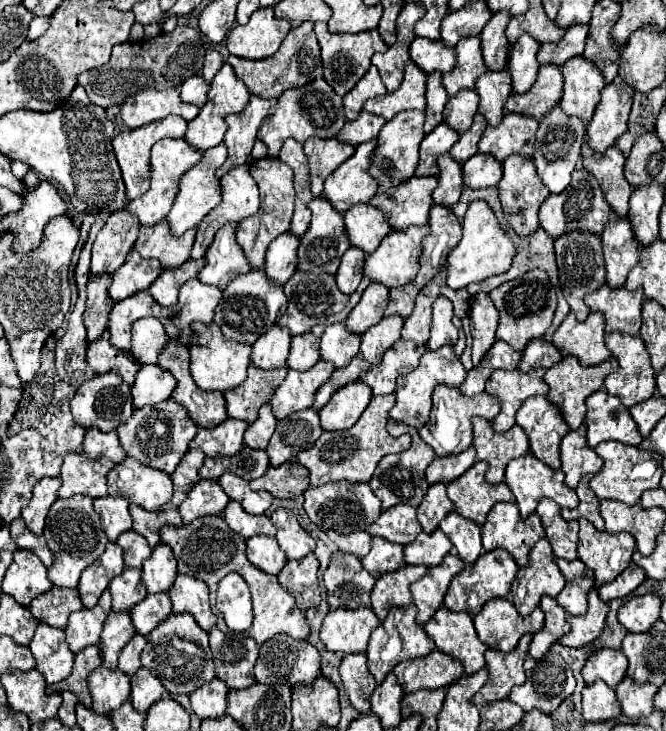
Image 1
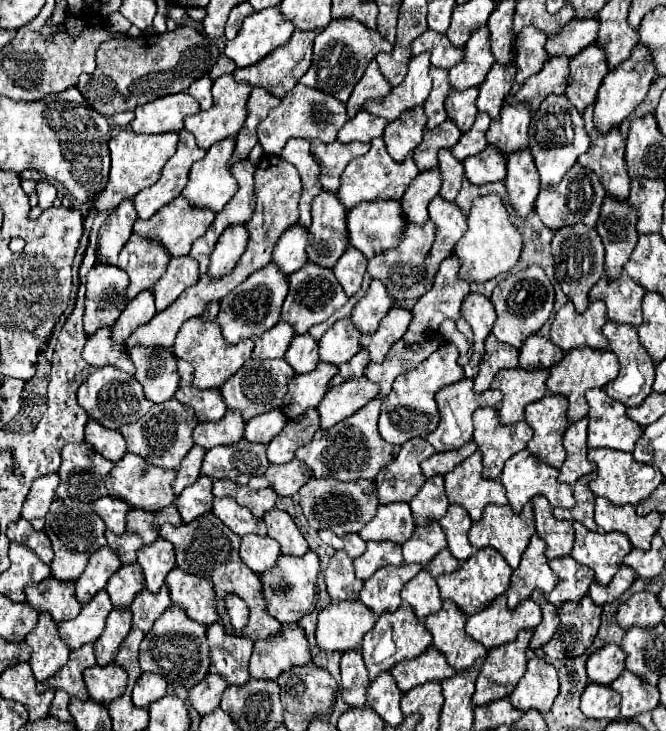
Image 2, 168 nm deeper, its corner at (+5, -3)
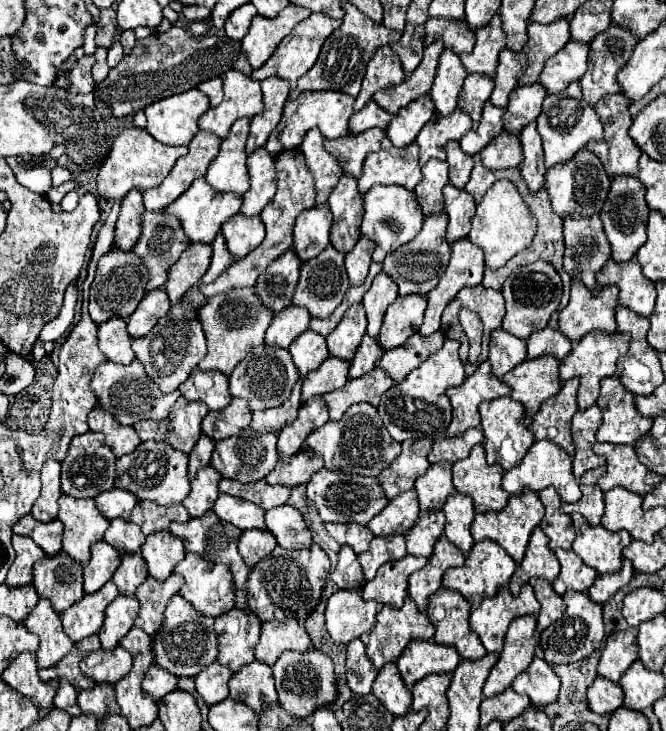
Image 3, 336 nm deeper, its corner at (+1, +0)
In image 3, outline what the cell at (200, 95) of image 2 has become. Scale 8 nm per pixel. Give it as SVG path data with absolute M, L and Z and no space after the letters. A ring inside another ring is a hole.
M216 77L216 79L208 79L204 83L200 83L200 91L204 91L208 97L210 97L210 103L212 105L218 105L224 97L224 91L222 91L222 79Z

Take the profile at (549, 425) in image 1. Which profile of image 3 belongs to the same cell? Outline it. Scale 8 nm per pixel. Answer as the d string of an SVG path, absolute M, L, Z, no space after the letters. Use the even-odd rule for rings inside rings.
M570 379L564 383L558 395L546 399L536 413L530 429L536 439L550 439L560 445L568 455L574 455L574 441L570 431L572 415L578 411L576 393L578 393L578 379Z

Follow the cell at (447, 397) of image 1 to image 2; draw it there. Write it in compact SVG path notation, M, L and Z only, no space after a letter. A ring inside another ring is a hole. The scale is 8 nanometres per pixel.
M464 378L456 384L450 384L450 386L438 390L436 392L436 404L438 404L438 410L440 410L440 426L432 434L428 434L426 440L434 446L436 452L450 452L450 450L462 448L466 442L472 440L472 430L474 430L472 414L474 414L474 410L486 408L486 406L496 408L500 404L500 400L502 400L500 390L486 390L482 394L474 394L470 378Z

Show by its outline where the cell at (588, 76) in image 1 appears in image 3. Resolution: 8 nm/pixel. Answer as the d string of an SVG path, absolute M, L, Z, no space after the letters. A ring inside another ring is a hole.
M614 23L602 31L592 43L590 43L590 57L588 57L588 71L584 73L584 77L580 79L580 87L584 93L584 99L594 107L604 95L612 95L612 93L620 93L622 87L616 81L618 71L624 67L624 63L628 63L634 45L638 43L638 39L634 39L634 35L630 31L624 31L622 27L616 27Z

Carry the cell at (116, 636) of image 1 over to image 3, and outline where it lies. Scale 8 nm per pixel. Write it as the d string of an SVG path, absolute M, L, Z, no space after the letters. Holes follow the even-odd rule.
M118 595L112 601L112 605L108 607L106 617L104 617L104 625L98 633L102 649L106 649L106 651L114 649L118 645L118 641L132 629L136 617L138 617L138 599Z

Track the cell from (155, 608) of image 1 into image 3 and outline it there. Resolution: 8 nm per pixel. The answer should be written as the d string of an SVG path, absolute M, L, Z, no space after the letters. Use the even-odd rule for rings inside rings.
M172 573L166 581L148 577L136 591L136 597L140 601L140 615L136 617L136 627L144 629L148 635L158 633L162 625L164 607L168 599L180 591L182 585L184 585L184 577L176 573Z

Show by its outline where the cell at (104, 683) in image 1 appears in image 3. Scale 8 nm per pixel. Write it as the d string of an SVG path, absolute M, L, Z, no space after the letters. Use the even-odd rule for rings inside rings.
M116 647L112 651L98 649L80 663L80 669L96 683L114 685L132 669L132 655L122 647Z

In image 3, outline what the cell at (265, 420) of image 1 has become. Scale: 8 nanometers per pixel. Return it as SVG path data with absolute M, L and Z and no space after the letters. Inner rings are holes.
M300 383L292 389L292 397L286 399L280 407L268 411L254 411L250 427L258 433L278 433L284 425L292 423L300 409Z

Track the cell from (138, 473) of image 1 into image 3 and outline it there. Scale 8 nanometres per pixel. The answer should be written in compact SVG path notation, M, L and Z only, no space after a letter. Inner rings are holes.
M144 441L136 447L134 453L122 455L116 461L116 487L134 493L138 499L150 499L158 505L182 503L182 499L190 493L188 479L188 455L168 447L164 441Z

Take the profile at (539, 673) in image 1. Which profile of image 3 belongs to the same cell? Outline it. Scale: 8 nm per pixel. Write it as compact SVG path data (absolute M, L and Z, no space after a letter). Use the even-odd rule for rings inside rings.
M536 657L534 663L514 679L512 689L516 693L528 695L532 705L546 707L558 699L560 679L544 659Z

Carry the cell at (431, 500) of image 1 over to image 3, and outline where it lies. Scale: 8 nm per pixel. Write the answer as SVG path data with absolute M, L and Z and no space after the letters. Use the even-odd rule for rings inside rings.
M450 463L430 465L430 469L416 479L414 487L422 511L442 509L444 501L456 491L452 485L452 465Z

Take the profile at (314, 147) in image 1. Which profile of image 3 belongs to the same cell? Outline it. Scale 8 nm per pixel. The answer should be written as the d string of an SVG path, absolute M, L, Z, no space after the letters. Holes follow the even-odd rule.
M368 129L360 135L344 135L326 141L324 147L340 161L340 167L346 175L354 175L356 179L360 179L366 155L380 149L382 137L386 137L384 129Z

